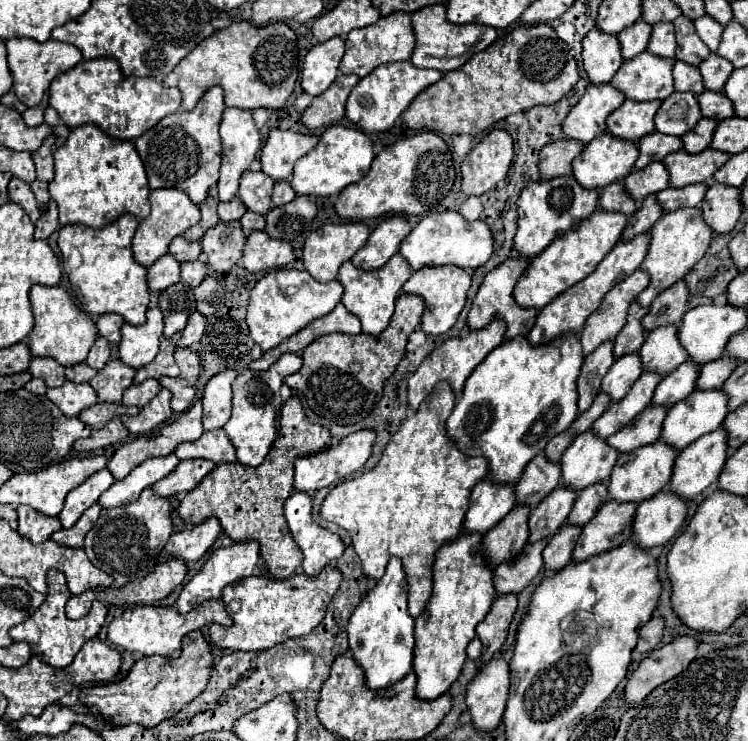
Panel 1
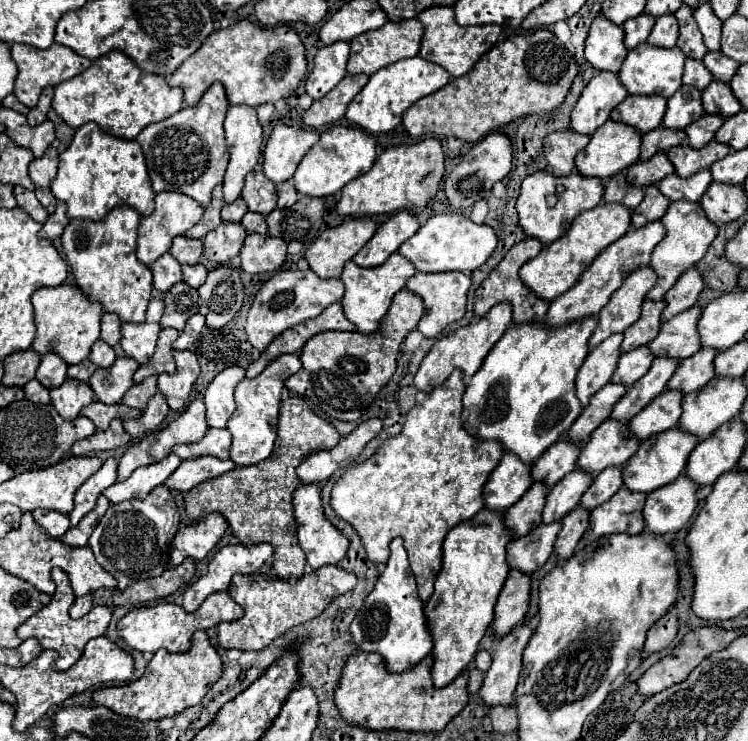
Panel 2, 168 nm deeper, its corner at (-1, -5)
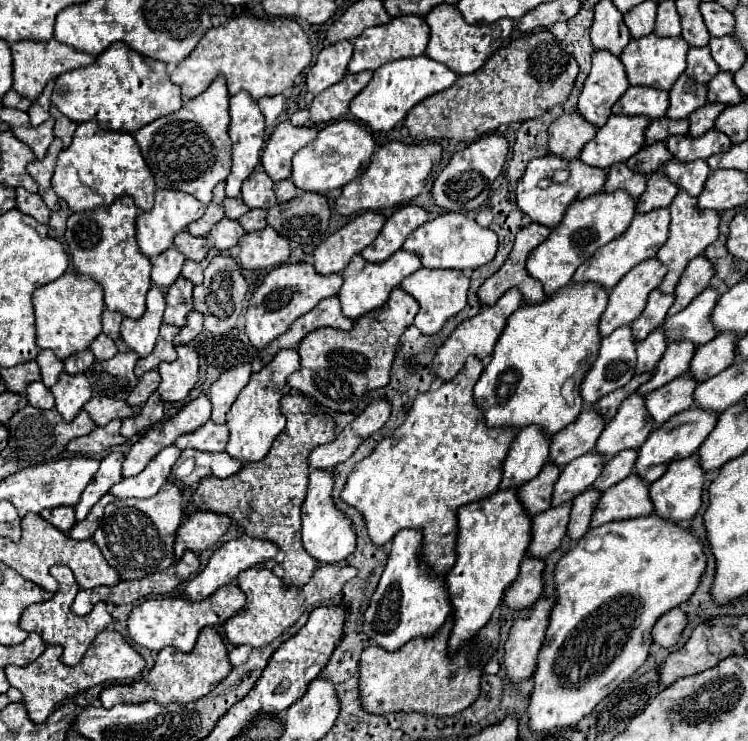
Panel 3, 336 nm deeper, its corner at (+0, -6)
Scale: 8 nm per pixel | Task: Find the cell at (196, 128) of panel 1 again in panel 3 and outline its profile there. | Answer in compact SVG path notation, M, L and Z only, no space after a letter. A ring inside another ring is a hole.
M218 76L206 92L186 100L178 112L158 118L134 134L142 156L156 178L158 188L192 194L202 204L208 204L212 200L214 186L226 180L232 168L228 100L230 96L226 90L226 78Z

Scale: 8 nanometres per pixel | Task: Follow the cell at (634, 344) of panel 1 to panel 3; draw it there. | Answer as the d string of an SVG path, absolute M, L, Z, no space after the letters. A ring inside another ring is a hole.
M658 288L652 290L648 296L648 304L646 304L644 312L632 324L634 338L644 340L654 328L662 326L666 320L666 312L672 306L672 302L674 302L674 294L662 294Z

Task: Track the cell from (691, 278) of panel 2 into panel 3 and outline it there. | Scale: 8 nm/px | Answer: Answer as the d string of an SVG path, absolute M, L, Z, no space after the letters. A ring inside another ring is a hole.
M696 256L694 260L690 260L690 264L686 266L678 286L676 286L676 300L668 310L668 316L678 314L680 310L684 310L712 280L714 276L714 266L706 256Z

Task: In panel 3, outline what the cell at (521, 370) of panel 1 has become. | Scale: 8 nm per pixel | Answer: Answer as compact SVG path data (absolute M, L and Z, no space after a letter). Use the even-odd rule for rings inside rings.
M570 282L568 286L560 288L554 296L548 296L544 302L524 304L508 318L508 324L492 352L492 358L486 364L478 384L474 386L476 406L482 408L488 426L524 428L536 424L542 426L546 434L552 436L576 420L576 416L584 406L578 388L584 374L590 370L590 366L598 356L598 348L602 340L598 332L598 320L606 308L606 302L608 302L608 290L604 286L596 282L578 282L578 284ZM571 377L575 380L574 404L568 404L560 392L562 384Z

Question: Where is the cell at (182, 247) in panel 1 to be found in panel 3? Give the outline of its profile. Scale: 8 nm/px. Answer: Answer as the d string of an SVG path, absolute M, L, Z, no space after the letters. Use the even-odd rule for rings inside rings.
M180 232L176 238L174 238L174 246L190 260L194 262L202 262L206 252L208 252L208 242L206 238L196 238L192 236L190 232Z

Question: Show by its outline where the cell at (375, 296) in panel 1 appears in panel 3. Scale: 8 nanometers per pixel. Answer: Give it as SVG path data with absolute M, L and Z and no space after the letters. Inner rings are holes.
M398 250L398 252L394 252L388 260L376 262L376 264L366 262L360 254L356 254L356 256L350 260L350 264L344 268L344 272L342 272L344 284L342 284L342 288L340 288L338 298L340 298L340 302L342 302L342 312L344 312L344 316L356 320L356 318L360 318L360 316L364 316L364 314L376 310L376 308L384 306L386 300L388 300L388 296L390 296L390 292L392 292L392 288L400 286L402 278L410 276L410 274L416 272L420 266L422 266L420 260L418 260L412 252L406 252L406 250Z

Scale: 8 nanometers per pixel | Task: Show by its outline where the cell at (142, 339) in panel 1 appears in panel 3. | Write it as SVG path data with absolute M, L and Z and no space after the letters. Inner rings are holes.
M152 286L146 296L146 312L140 320L124 318L120 334L124 342L128 344L130 350L138 352L138 356L148 356L154 348L160 324L162 324L162 314L164 314L166 302L164 302L164 292L158 286Z

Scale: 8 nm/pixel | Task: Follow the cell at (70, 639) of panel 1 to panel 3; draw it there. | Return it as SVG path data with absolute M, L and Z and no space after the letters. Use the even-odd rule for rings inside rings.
M52 566L50 574L58 580L58 590L54 594L52 600L48 602L40 602L40 604L32 604L20 618L20 628L26 632L38 632L42 636L42 640L46 644L60 644L64 648L62 654L62 662L66 666L74 666L82 660L82 656L86 654L88 646L94 642L94 638L98 633L106 629L112 622L112 615L107 611L106 602L98 602L92 611L85 616L78 616L70 610L80 586L72 574L72 570L68 566Z

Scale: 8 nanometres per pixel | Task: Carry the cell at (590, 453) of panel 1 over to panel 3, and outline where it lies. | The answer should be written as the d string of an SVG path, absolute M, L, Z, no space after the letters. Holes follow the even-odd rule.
M634 392L622 402L618 414L606 424L594 450L606 458L612 458L622 450L640 448L652 428L654 422L646 410L644 396Z

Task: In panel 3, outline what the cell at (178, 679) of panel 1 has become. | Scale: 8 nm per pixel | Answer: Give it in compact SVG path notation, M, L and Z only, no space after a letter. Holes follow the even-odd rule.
M204 628L198 636L198 642L192 652L180 652L176 648L160 650L154 668L140 680L130 684L114 684L102 690L100 700L104 708L112 708L114 704L142 704L144 700L160 700L160 704L170 704L172 700L180 704L196 702L206 696L216 684L220 684L232 670L228 660L228 648L222 636L214 628Z

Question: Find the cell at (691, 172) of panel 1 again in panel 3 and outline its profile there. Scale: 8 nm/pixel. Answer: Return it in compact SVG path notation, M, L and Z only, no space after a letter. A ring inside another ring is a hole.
M708 130L708 134L700 136L700 138L692 138L692 136L668 136L666 146L668 150L674 154L676 160L680 162L690 162L690 160L706 160L712 154L724 152L730 148L730 138L718 130Z

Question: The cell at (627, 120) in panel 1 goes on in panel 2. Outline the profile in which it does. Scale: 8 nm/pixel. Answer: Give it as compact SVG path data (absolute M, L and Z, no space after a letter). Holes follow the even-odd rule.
M629 95L623 103L619 103L611 111L611 119L625 123L637 129L641 135L645 135L661 125L665 109L667 109L667 99L661 99L657 95L653 97Z

